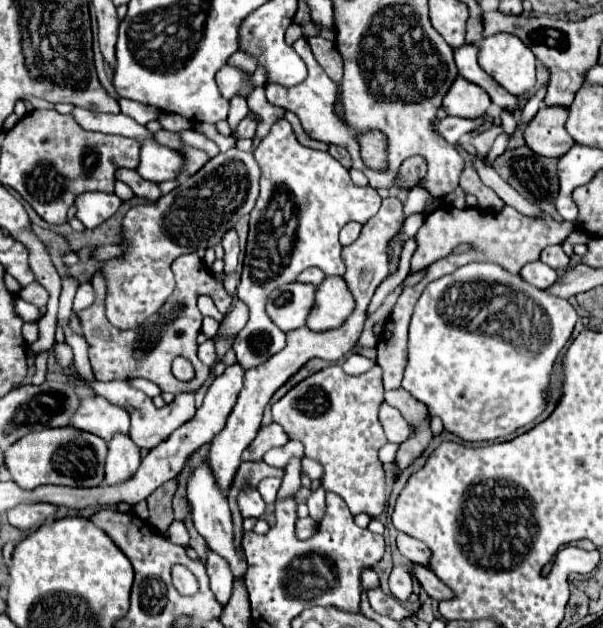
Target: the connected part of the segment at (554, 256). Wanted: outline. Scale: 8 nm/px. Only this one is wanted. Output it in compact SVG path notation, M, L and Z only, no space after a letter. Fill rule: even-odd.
M547 246L541 254L541 260L555 270L563 270L569 266L569 256L563 252L561 246Z

